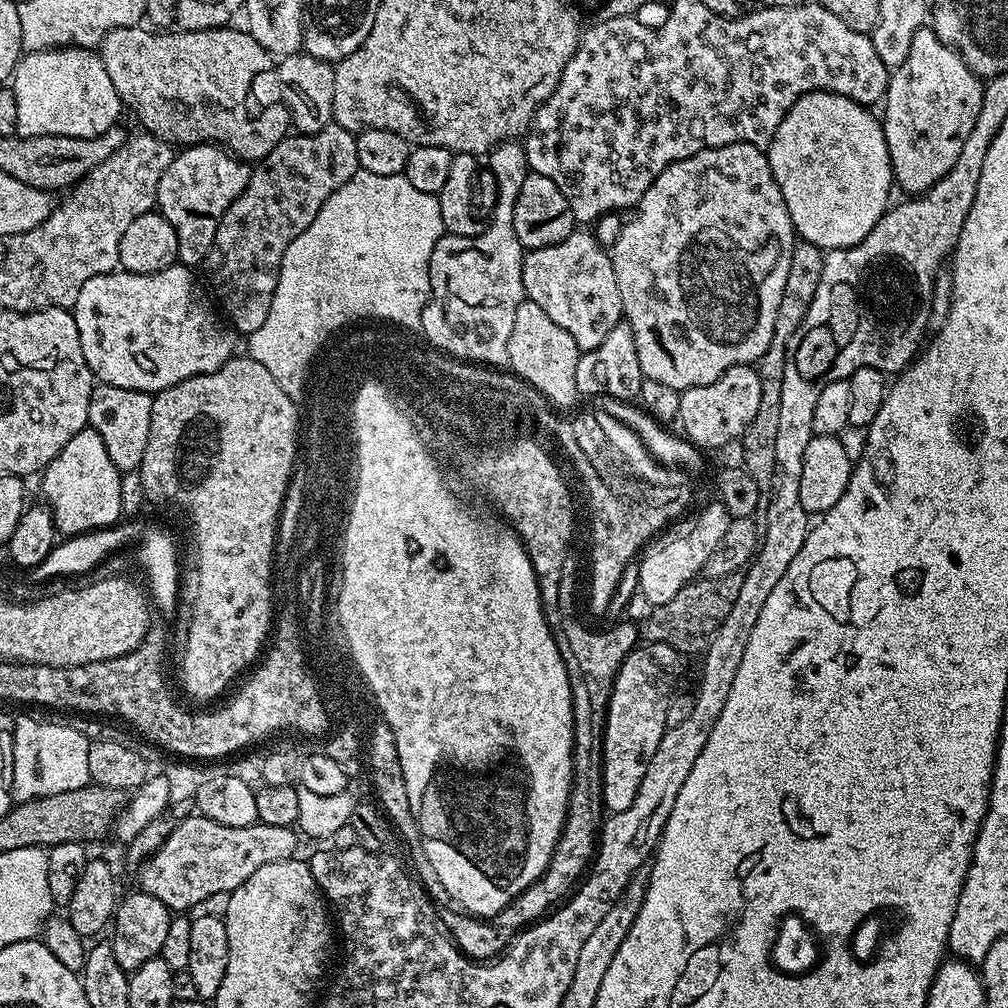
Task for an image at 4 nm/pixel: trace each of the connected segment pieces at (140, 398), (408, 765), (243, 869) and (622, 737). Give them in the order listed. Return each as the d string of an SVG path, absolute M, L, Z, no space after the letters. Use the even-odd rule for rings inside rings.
M101 383L93 387L88 427L93 428L102 437L106 454L110 454L110 462L114 462L114 466L122 474L139 469L142 454L146 450L146 438L150 438L151 413L152 396L149 393Z
M375 385L364 388L356 404L361 478L356 509L348 530L341 615L356 654L355 669L368 676L380 697L376 708L384 715L381 716L383 723L394 730L398 762L402 762L402 778L406 778L406 798L410 798L410 810L420 831L420 841L426 850L426 858L430 858L430 866L434 866L438 874L438 882L446 886L450 898L454 898L465 913L477 918L495 918L548 871L554 846L564 829L572 789L572 687L562 654L544 617L539 582L522 540L512 524L499 515L488 516L481 511L475 517L463 512L468 504L448 489L423 438L397 404L395 399L385 395L383 388Z
M189 814L177 823L161 848L144 861L138 872L139 887L173 913L184 914L195 909L202 898L210 898L210 894L232 893L254 870L270 862L293 859L297 855L296 836L295 827L266 826L259 822L250 826L222 826L222 822Z
M641 643L632 649L622 662L612 687L612 696L608 699L608 721L604 723L604 781L602 794L604 806L609 813L630 810L630 802L634 802L634 794L638 794L638 786L642 786L642 778L646 778L646 766L650 766L650 758L654 758L654 750L658 750L658 742L662 742L664 730L668 727L666 710L670 706L670 698L678 691L676 679L680 676L681 653L669 644Z

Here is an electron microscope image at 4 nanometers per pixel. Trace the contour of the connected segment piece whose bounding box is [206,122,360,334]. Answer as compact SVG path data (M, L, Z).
M335 122L317 132L285 136L282 142L278 142L278 146L274 146L274 150L270 150L265 160L259 161L252 168L252 177L246 190L242 190L242 194L218 222L218 234L214 234L212 249L206 261L208 280L220 299L219 307L222 312L224 307L223 315L237 333L250 334L258 330L262 322L266 322L286 246L290 246L290 242L294 242L294 238L298 238L298 234L302 234L302 230L314 222L318 210L322 210L330 194L346 186L346 182L354 178L359 168L355 135L340 128Z

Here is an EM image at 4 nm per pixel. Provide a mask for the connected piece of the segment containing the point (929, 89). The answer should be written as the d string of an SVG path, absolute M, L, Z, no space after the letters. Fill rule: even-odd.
M930 26L918 30L914 34L914 42L910 45L910 58L902 62L889 75L888 92L882 101L882 123L884 137L892 163L892 174L895 183L904 194L919 194L927 188L933 188L945 174L958 162L958 154L962 151L970 130L974 130L974 122L978 118L978 110L982 110L982 94L984 84L981 77L975 76L966 66L964 59L946 42L938 38L938 34Z

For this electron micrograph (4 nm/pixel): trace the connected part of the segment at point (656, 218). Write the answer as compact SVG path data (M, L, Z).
M727 144L721 148L707 148L685 160L674 162L642 194L640 203L631 213L632 221L625 223L620 229L618 238L610 245L610 255L614 266L614 278L618 278L618 294L622 298L623 319L634 330L634 346L638 346L638 362L642 366L645 377L654 382L662 382L662 386L686 389L694 386L706 386L726 370L743 364L755 365L766 354L770 346L770 338L774 338L774 318L778 318L778 302L782 302L782 290L786 286L786 274L790 274L790 254L798 243L796 229L786 210L786 202L782 198L782 190L778 190L778 182L770 170L770 162L765 149L756 148L752 144Z

